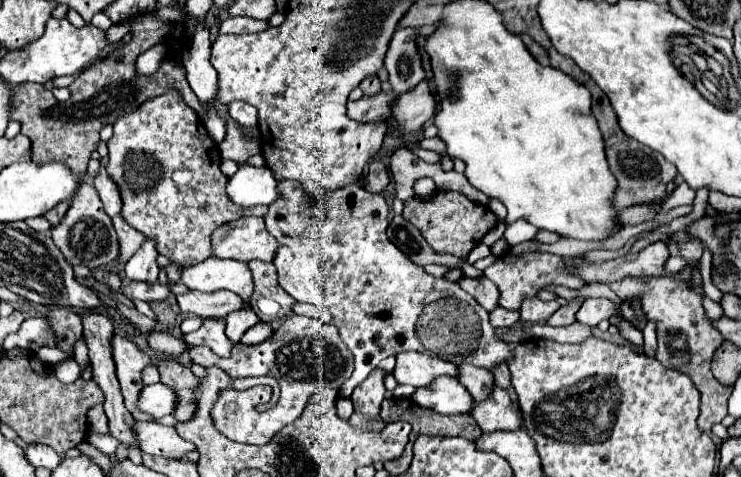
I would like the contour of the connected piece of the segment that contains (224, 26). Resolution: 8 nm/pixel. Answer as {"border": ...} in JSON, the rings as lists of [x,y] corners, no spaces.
{"border":[[[246,16],[238,18],[228,18],[220,24],[220,34],[252,34],[252,32],[262,32],[268,28],[268,22],[264,20],[252,20]]]}

